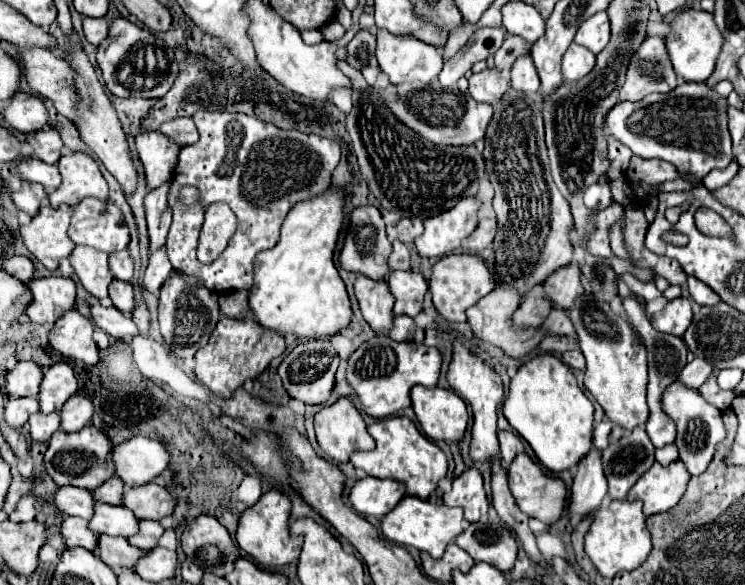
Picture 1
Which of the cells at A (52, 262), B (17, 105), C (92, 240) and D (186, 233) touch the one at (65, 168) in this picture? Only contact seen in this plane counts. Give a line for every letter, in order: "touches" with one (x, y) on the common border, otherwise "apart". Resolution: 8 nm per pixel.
A: touches (59, 205)
B: apart
C: touches (89, 197)
D: apart

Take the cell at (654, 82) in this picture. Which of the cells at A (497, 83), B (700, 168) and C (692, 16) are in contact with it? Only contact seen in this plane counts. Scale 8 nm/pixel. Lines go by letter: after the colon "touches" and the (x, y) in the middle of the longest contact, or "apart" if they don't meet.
A: apart
B: touches (635, 100)
C: touches (670, 60)

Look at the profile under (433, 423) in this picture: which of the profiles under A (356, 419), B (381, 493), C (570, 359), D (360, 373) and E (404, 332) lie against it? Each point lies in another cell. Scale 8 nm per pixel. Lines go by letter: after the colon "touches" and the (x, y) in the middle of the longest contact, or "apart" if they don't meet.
A: apart
B: apart
C: apart
D: touches (420, 385)
E: apart

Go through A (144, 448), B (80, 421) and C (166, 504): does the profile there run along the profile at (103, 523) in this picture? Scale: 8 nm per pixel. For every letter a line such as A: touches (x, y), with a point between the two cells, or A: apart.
A: apart
B: apart
C: touches (132, 511)

